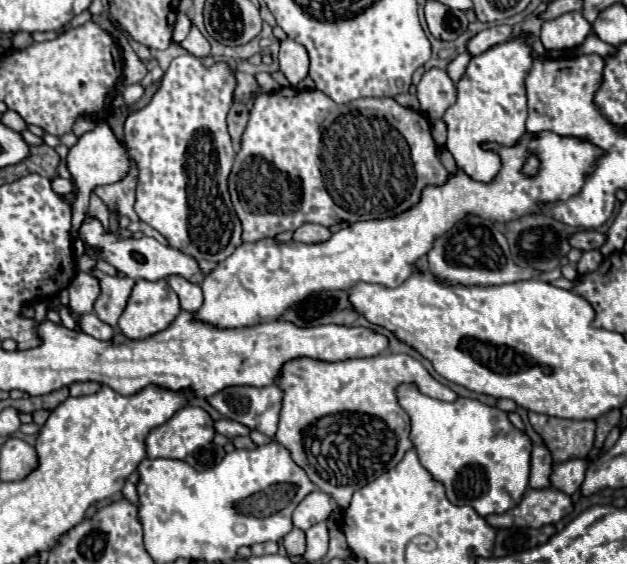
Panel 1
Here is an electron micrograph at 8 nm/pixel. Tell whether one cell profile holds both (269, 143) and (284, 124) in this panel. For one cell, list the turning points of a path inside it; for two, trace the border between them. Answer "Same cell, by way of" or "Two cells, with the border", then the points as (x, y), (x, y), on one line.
Same cell, by way of (278, 134)

